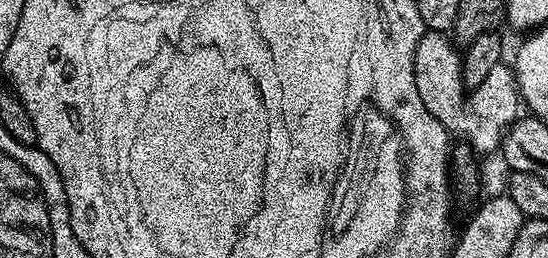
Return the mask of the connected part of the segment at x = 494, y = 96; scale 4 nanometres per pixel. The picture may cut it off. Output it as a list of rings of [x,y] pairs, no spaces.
[[[427,31],[419,39],[419,43],[415,47],[415,85],[419,87],[419,99],[423,99],[423,107],[427,107],[427,111],[431,111],[431,115],[435,115],[435,119],[439,119],[439,123],[443,123],[443,127],[448,129],[454,138],[470,145],[474,153],[478,155],[484,155],[484,153],[496,154],[501,148],[501,141],[505,137],[505,132],[519,117],[519,112],[517,113],[519,94],[514,70],[510,66],[508,69],[508,64],[505,63],[497,65],[495,71],[491,71],[491,75],[487,75],[487,79],[483,83],[479,83],[479,87],[471,90],[468,94],[469,98],[465,101],[467,90],[465,79],[461,74],[463,57],[459,49],[457,51],[456,48],[458,49],[458,46],[443,33]]]

